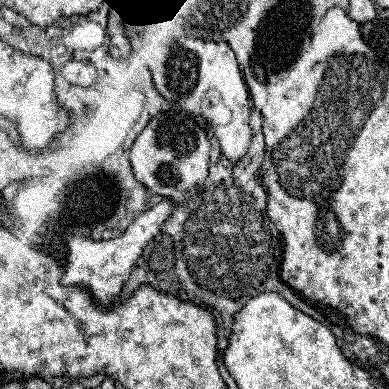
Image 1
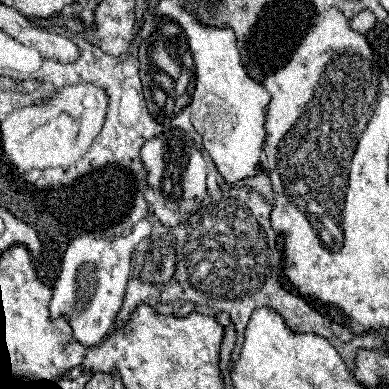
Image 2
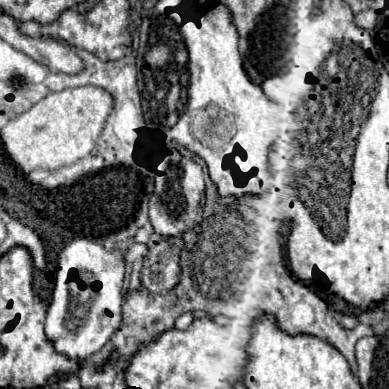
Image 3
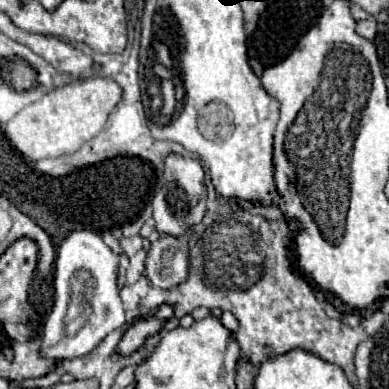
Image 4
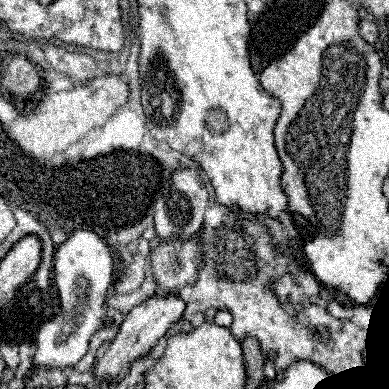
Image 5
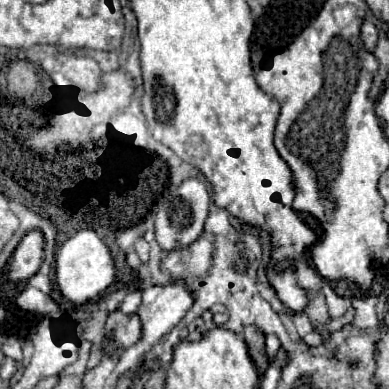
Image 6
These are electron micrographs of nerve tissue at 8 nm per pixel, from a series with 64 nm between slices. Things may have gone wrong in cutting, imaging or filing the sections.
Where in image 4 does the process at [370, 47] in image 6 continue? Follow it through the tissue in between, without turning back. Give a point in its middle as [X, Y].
[366, 29]

